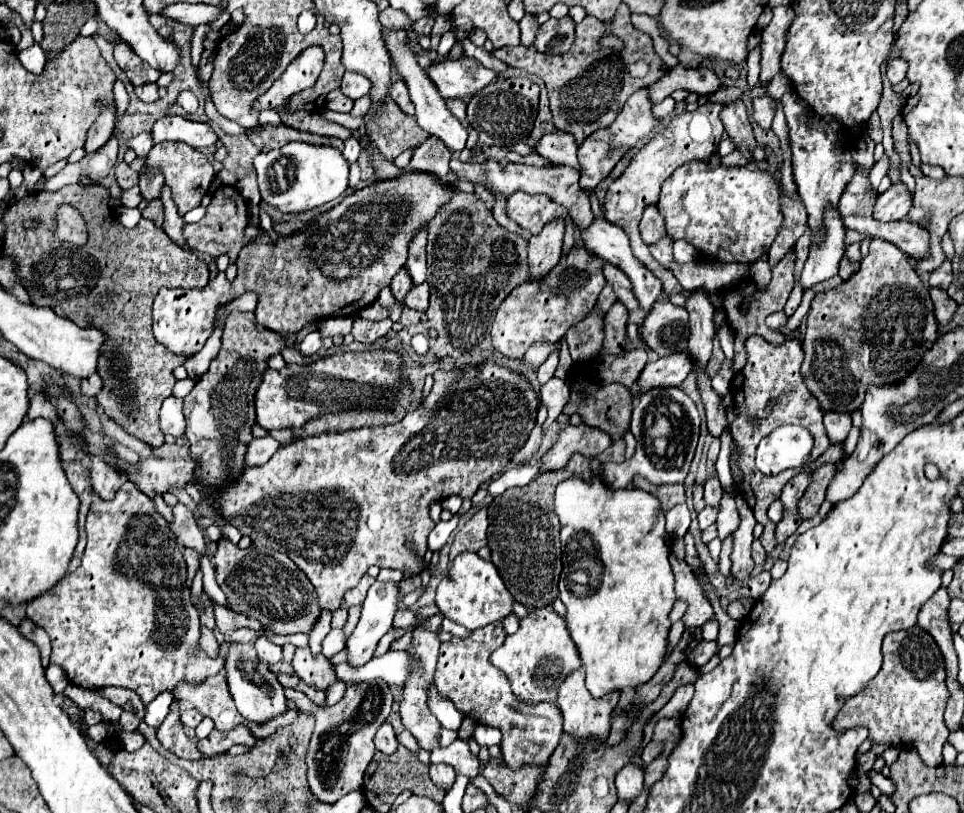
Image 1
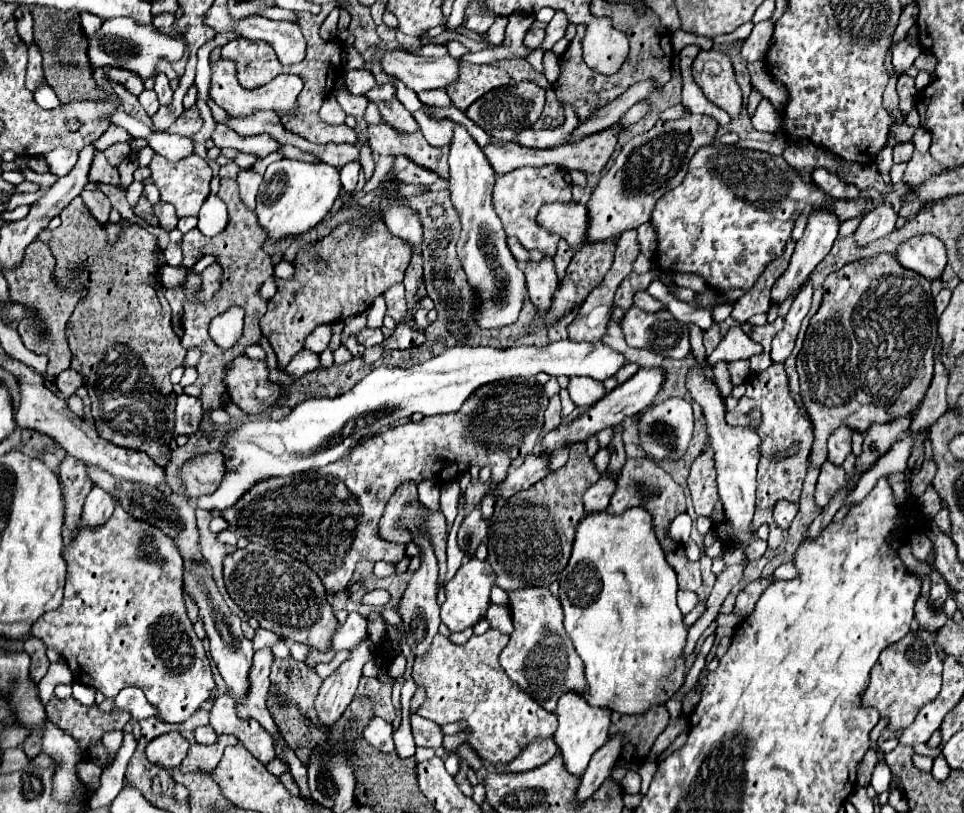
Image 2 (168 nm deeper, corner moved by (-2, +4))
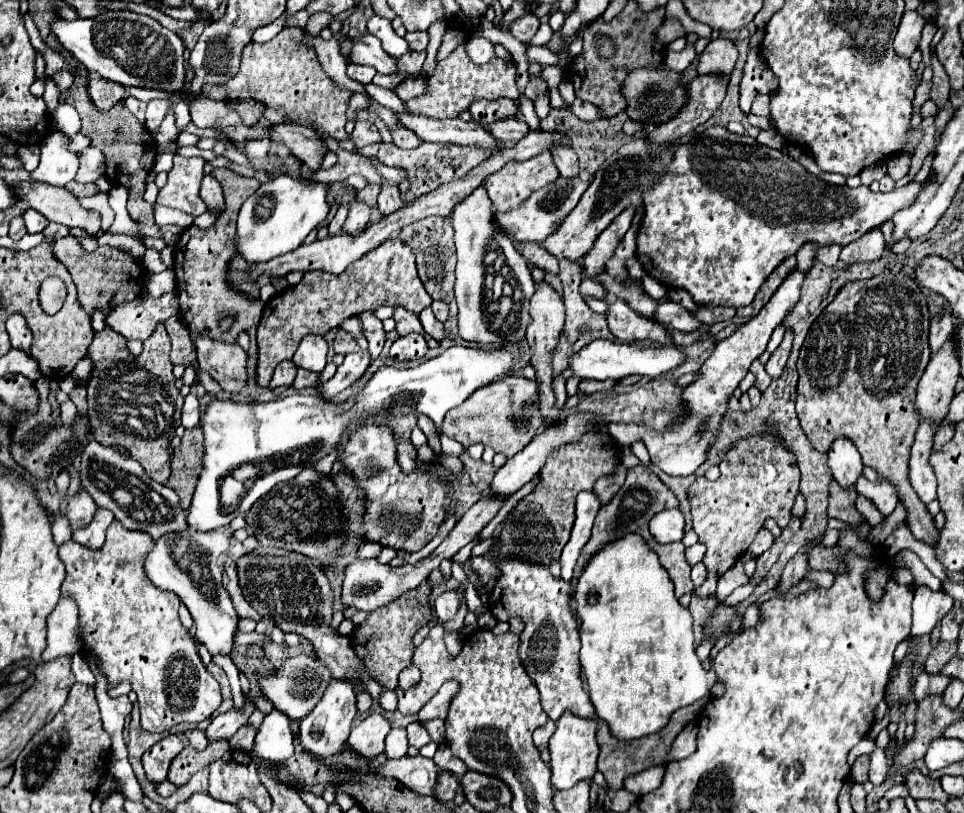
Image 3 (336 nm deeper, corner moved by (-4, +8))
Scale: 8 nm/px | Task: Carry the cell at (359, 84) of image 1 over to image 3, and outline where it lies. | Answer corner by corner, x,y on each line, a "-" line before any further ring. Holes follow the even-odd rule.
348,64
348,78
360,82
360,84
370,84
376,70
372,66
358,66
358,64

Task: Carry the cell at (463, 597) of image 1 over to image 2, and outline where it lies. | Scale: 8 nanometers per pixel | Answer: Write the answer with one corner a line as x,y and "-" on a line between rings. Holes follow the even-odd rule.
476,556
466,558
452,580
446,582
446,602
442,604
442,622
450,628
450,632
462,632
482,620
490,608
490,592
496,586
494,570
490,568
488,560
478,560

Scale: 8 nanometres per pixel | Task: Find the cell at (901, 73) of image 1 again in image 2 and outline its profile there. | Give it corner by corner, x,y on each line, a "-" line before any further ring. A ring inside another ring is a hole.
904,38
900,44
894,46
894,52
892,52
892,64
894,64
896,72
904,74
920,54
922,54
922,48
920,48
918,40

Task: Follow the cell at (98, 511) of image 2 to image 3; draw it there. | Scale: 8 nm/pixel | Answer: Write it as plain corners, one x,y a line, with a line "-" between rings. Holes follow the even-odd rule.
98,508
94,520
88,524
88,528
84,530
76,530
72,534
72,540
86,546
88,550
98,550
104,546
104,538
106,538
106,528
110,526
110,522
114,520
114,514
104,510
104,508

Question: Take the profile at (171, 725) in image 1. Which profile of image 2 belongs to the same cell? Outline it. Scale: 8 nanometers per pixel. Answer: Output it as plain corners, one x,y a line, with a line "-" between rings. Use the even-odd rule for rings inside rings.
166,732
154,740
150,740
146,754
148,760
162,766
162,768
174,768
180,766
182,760
188,754
190,742
180,732

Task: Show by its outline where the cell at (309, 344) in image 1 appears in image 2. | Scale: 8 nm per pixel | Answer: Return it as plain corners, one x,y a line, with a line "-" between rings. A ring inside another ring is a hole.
302,348
302,350
292,358
292,362
286,366
286,372
290,372
294,378
298,378
298,376
302,376
302,374
318,368
318,364
320,364
318,354
306,352
306,348

